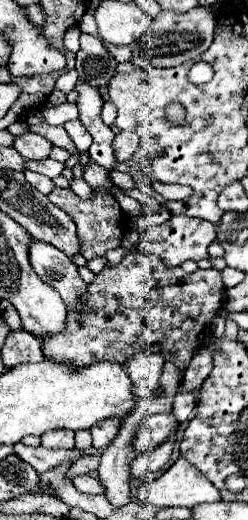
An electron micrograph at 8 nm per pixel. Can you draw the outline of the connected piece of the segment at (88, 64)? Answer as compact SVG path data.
M90 34L80 36L80 50L76 54L76 70L82 82L94 88L108 86L116 74L116 66L118 66L116 58L108 52L108 48L98 36L90 36Z

